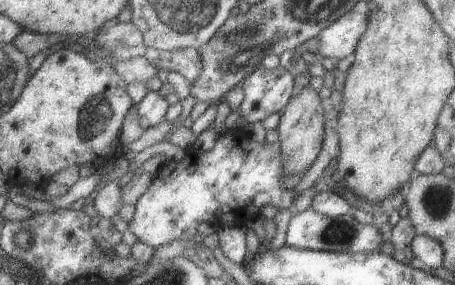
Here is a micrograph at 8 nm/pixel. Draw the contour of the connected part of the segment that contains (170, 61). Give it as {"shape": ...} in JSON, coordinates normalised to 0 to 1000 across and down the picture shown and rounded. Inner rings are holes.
{"shape":[[[325,168],[321,196],[347,235],[367,249],[387,249],[424,291],[444,253],[446,218],[440,179],[411,168],[358,179]]]}

